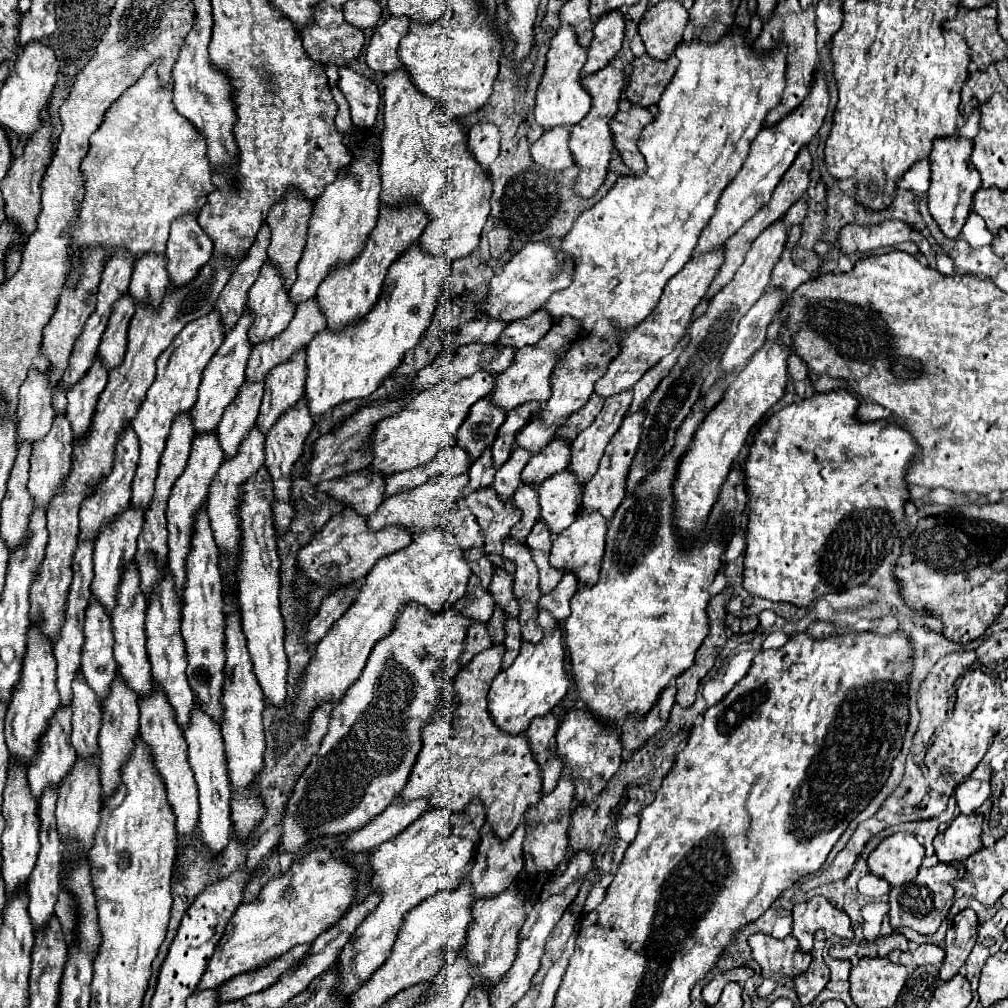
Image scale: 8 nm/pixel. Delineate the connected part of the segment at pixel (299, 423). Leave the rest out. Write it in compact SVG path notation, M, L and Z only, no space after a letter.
M301 398L291 410L287 410L283 416L279 416L279 420L275 422L275 426L267 432L267 440L265 440L265 466L269 468L271 476L273 476L273 484L275 484L275 504L273 504L273 512L275 512L275 530L283 532L283 528L287 526L287 520L291 520L291 480L289 480L289 472L295 464L295 460L301 456L303 452L303 444L305 438L309 436L311 428L313 428L315 420L307 408L307 400Z

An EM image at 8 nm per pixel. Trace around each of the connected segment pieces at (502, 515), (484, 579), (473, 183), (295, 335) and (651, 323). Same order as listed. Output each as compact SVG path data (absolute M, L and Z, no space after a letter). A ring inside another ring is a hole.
M491 486L471 492L467 498L461 498L459 504L467 506L471 514L477 518L477 524L485 540L483 550L485 550L485 556L491 560L491 564L509 574L515 572L515 566L511 562L501 560L499 548L503 548L503 540L507 532L511 530L515 520L519 520L519 512L515 512L511 504L503 504L495 496L495 490Z
M467 556L467 560L469 560L469 564L471 564L471 572L479 578L481 586L489 586L491 576L493 576L493 568L491 568L489 560L487 560L485 556L481 556L481 560L471 560L471 558Z
M433 100L433 112L431 112L431 124L427 124L427 130L423 132L423 144L427 144L429 148L429 158L427 158L427 182L425 182L425 192L421 194L421 200L409 198L403 200L405 202L419 202L421 206L427 208L429 212L429 224L425 226L423 234L421 234L421 246L431 252L431 254L439 254L439 256L447 256L449 260L457 260L467 256L469 252L473 252L479 246L479 236L481 230L487 222L487 216L491 212L491 192L493 192L493 184L489 180L487 170L473 158L473 154L467 150L467 130L459 124L459 120L437 100Z
M315 298L299 304L291 324L279 336L253 346L247 364L247 380L265 380L267 372L273 366L283 364L291 358L293 352L305 348L311 342L311 338L325 328L325 324L325 314L321 312Z
M717 248L713 252L703 254L701 258L691 258L681 272L677 272L667 286L663 288L659 304L653 308L651 316L635 326L619 344L619 354L609 364L607 372L595 382L595 394L601 398L609 398L615 394L621 394L625 390L631 390L635 382L641 380L641 376L653 368L663 356L671 354L675 344L687 334L687 328L691 324L693 308L699 304L699 300L705 296L711 280L715 278L715 272L719 270L719 264L723 262L723 250Z

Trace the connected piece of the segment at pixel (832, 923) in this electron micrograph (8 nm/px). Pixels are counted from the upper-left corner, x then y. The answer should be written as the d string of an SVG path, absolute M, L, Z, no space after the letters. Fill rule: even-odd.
M815 896L809 902L793 906L793 936L799 940L799 950L809 952L815 930L829 930L841 938L851 940L853 930L849 916L829 904L827 898Z

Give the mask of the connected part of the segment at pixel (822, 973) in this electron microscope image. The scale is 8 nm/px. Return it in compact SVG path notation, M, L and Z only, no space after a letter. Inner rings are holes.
M817 932L815 934L815 944L813 944L813 950L809 952L811 954L811 964L809 968L795 978L795 992L799 996L799 1002L803 1006L811 1004L813 998L825 988L825 984L829 982L829 968L827 964L823 962L823 946L825 946L825 934L823 932Z

